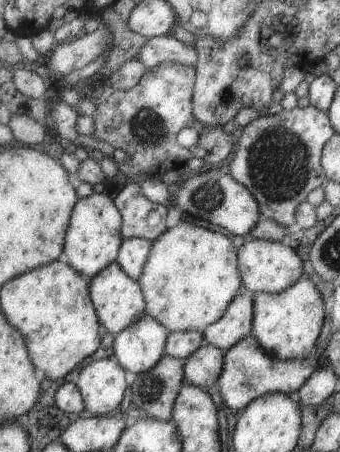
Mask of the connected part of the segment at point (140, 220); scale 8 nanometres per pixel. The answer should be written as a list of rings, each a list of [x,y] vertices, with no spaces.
[[[134,180],[124,184],[113,199],[121,215],[121,234],[126,238],[144,238],[150,243],[166,229],[165,217],[169,205],[151,202]]]

